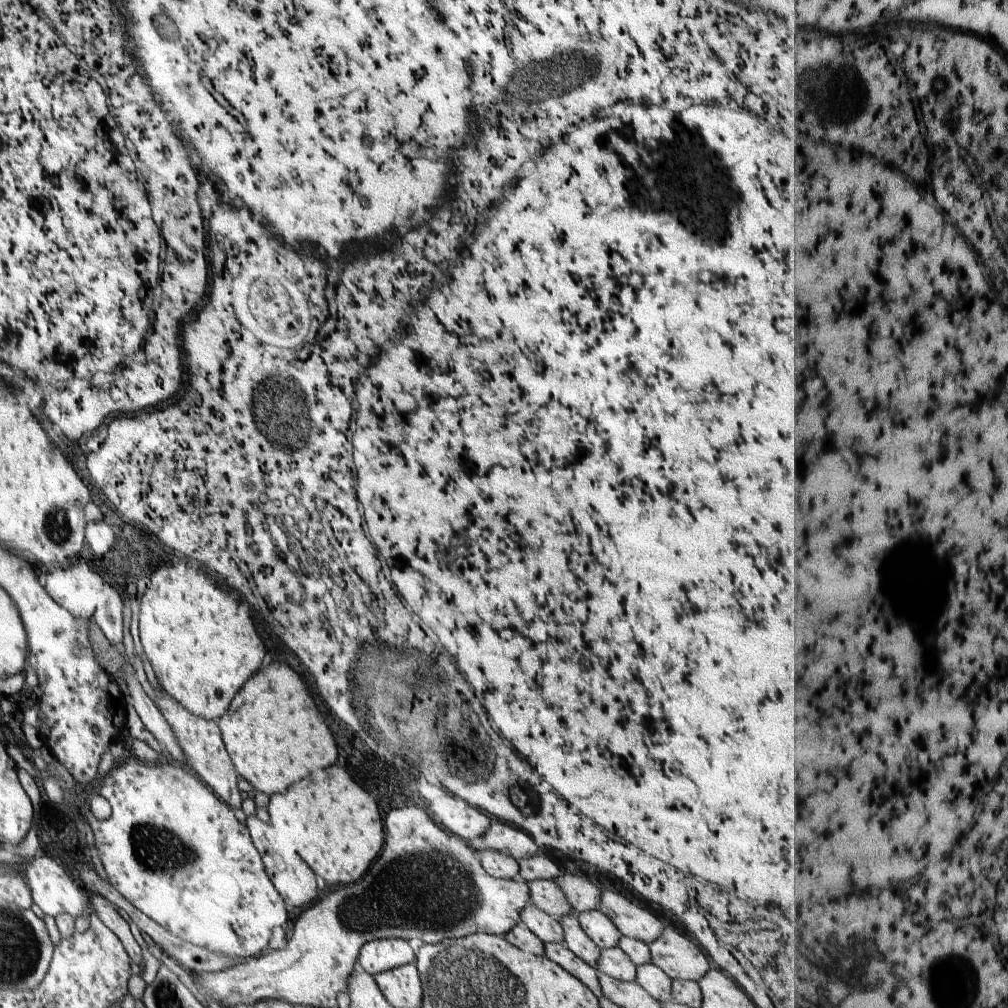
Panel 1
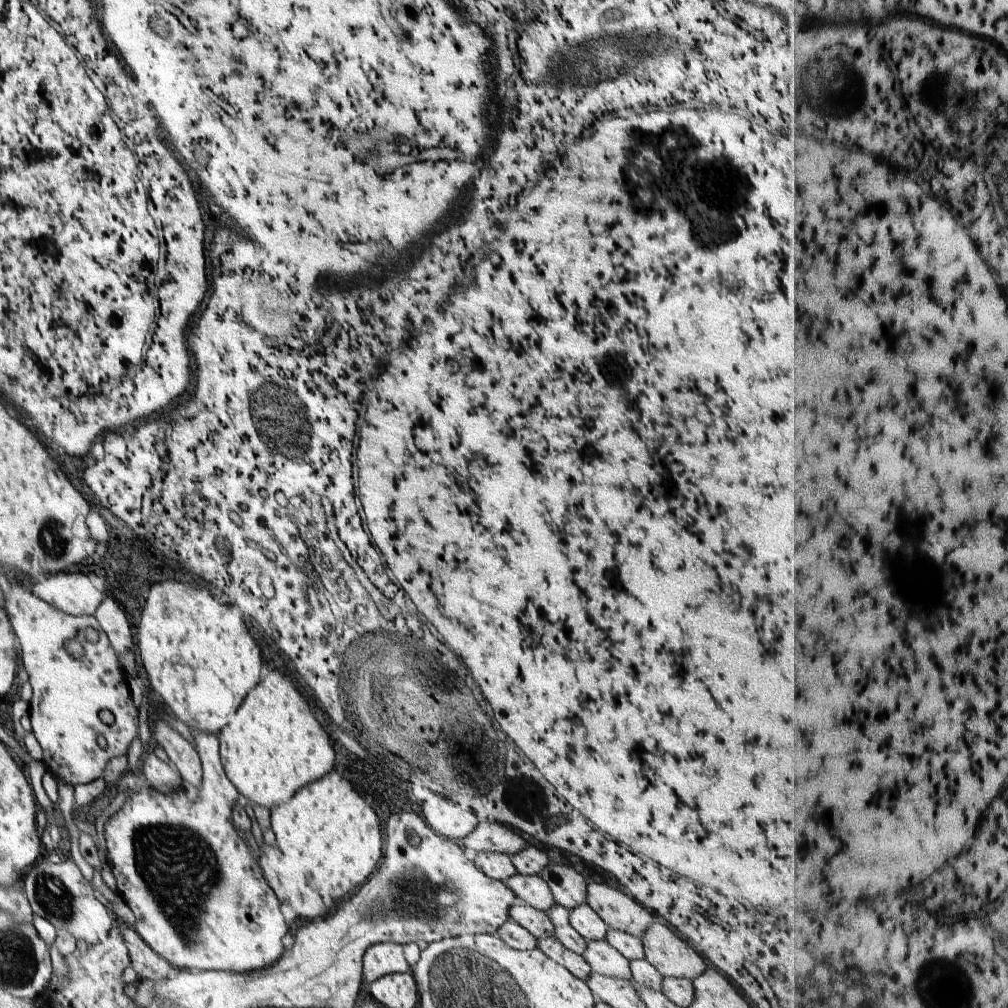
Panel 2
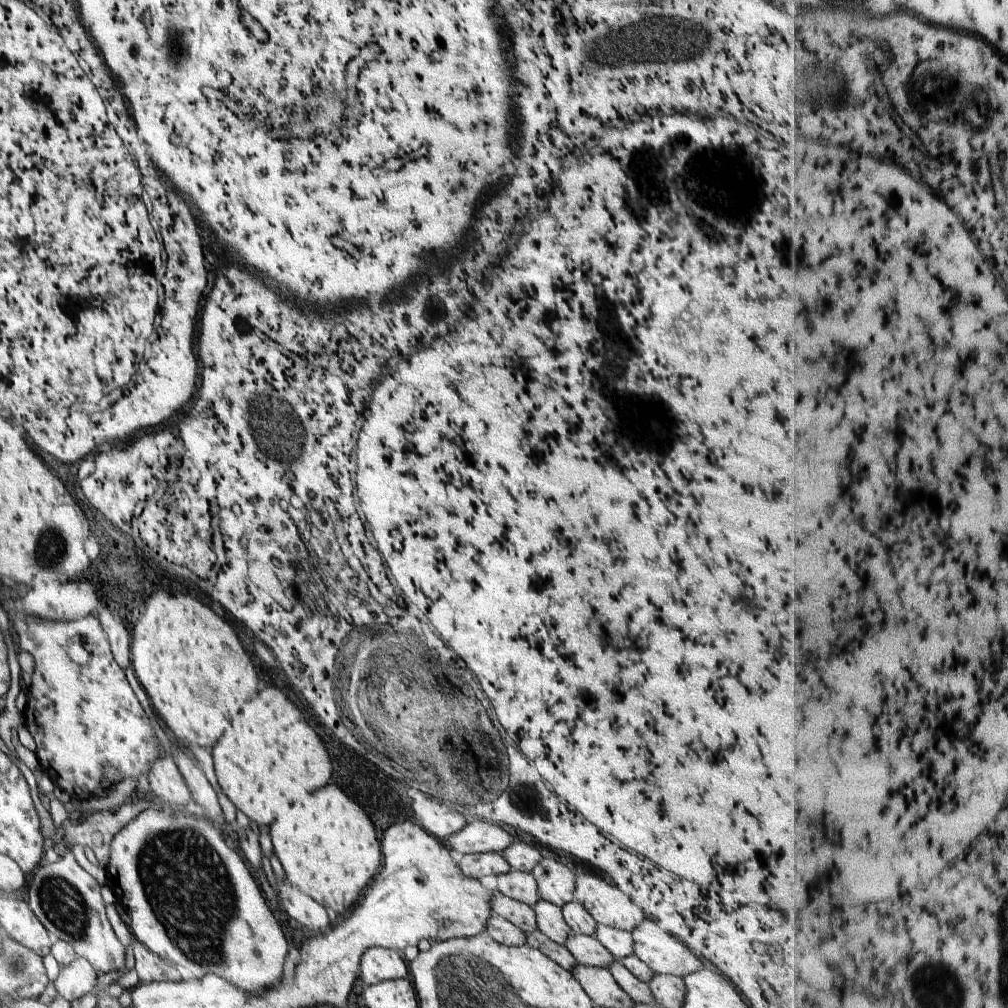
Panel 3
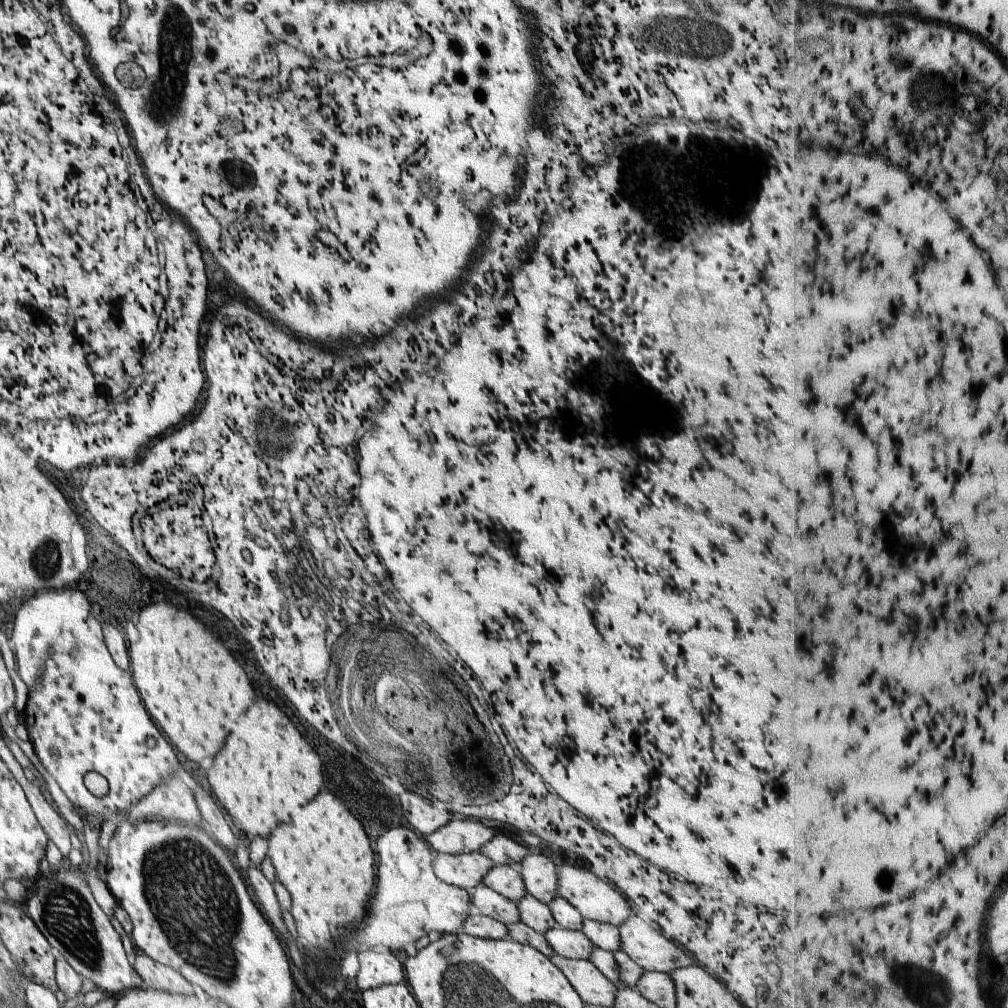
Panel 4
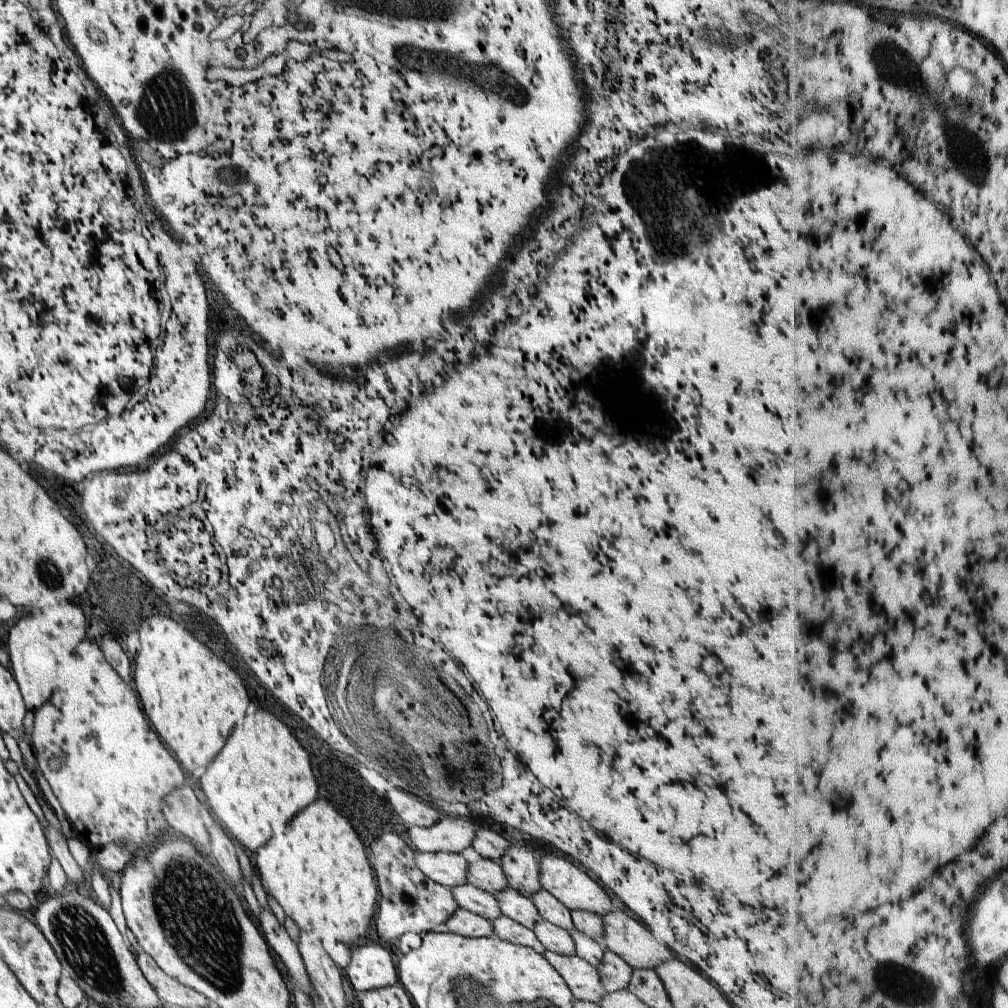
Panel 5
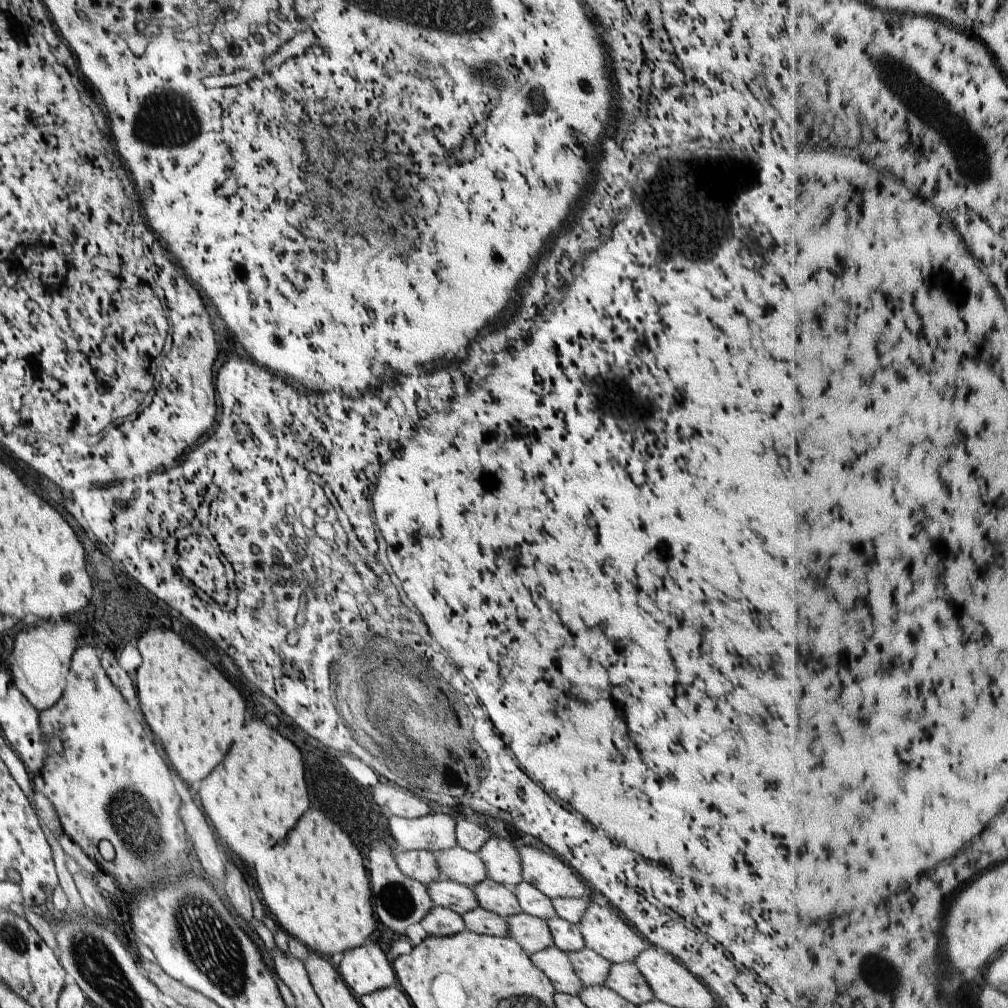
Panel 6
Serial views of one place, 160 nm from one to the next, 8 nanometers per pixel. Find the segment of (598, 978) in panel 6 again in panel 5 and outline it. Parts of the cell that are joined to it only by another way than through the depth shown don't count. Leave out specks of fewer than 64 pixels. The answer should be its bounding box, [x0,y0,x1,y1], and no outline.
[597,949,633,993]

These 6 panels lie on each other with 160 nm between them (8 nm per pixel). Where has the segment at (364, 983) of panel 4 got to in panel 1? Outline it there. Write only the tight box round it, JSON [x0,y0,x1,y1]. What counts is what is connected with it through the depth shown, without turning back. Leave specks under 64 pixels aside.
[358,938,415,974]

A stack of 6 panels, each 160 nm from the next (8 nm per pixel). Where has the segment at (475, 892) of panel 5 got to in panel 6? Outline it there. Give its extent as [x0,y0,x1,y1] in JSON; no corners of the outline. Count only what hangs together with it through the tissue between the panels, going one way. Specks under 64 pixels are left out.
[426,878,478,915]

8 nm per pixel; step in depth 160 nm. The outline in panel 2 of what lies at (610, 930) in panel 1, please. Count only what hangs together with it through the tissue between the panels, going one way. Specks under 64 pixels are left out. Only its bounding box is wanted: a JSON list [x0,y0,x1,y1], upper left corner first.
[569,905,609,941]

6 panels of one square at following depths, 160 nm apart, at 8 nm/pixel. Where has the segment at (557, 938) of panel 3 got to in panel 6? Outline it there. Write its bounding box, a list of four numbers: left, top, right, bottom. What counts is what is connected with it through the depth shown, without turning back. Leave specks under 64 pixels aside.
[472,879,523,918]

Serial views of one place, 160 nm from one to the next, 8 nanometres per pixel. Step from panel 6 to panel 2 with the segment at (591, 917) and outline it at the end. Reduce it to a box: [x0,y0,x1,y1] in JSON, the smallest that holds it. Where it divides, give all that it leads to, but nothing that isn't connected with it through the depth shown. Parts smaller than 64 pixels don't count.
[641,920,707,981]

